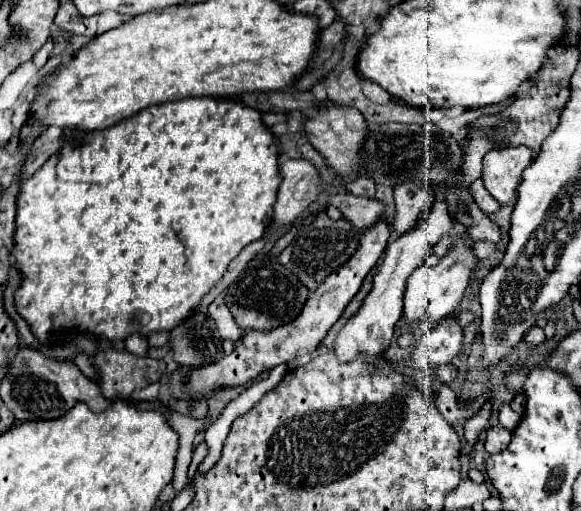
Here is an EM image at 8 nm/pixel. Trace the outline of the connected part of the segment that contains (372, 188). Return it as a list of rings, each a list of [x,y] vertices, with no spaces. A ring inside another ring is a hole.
[[[358,175],[358,179],[356,179],[356,181],[348,183],[348,191],[350,191],[352,195],[374,197],[374,193],[376,193],[376,185],[374,185],[374,183],[372,183],[368,177],[364,177],[364,175]]]

